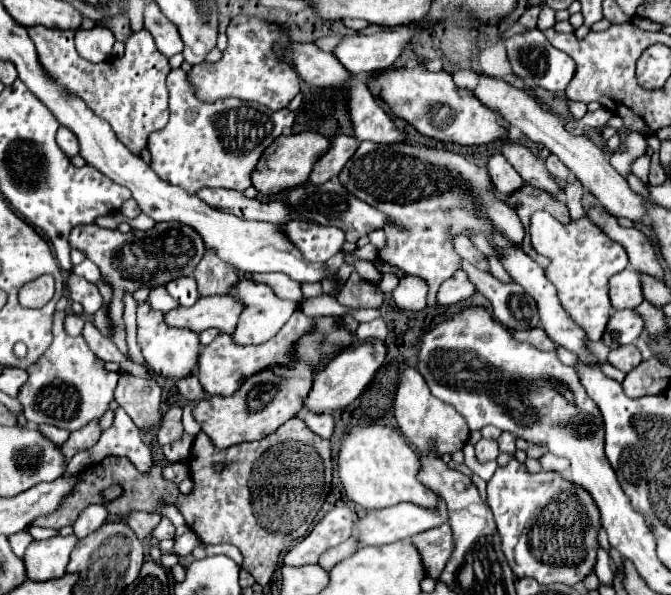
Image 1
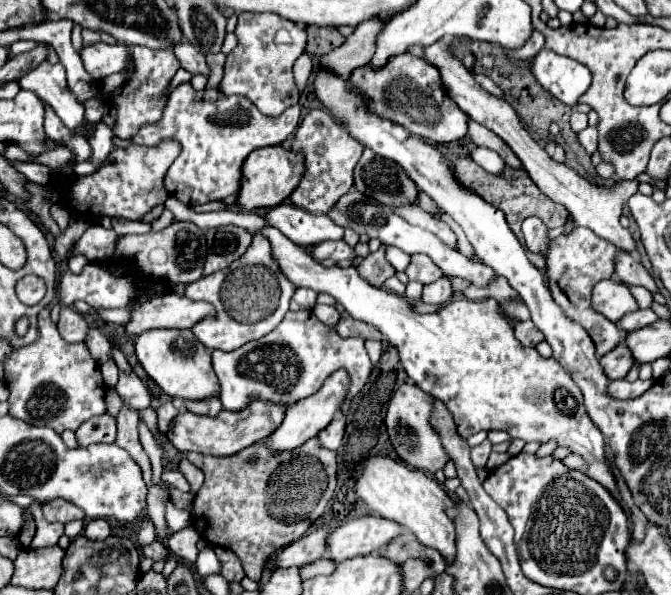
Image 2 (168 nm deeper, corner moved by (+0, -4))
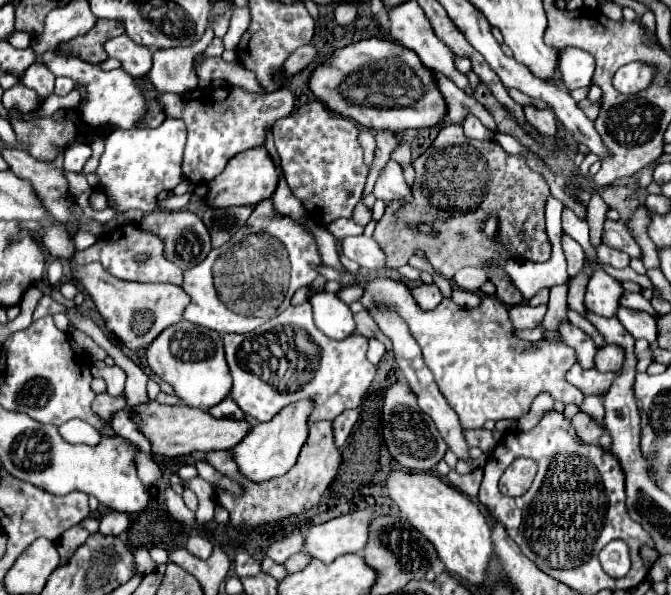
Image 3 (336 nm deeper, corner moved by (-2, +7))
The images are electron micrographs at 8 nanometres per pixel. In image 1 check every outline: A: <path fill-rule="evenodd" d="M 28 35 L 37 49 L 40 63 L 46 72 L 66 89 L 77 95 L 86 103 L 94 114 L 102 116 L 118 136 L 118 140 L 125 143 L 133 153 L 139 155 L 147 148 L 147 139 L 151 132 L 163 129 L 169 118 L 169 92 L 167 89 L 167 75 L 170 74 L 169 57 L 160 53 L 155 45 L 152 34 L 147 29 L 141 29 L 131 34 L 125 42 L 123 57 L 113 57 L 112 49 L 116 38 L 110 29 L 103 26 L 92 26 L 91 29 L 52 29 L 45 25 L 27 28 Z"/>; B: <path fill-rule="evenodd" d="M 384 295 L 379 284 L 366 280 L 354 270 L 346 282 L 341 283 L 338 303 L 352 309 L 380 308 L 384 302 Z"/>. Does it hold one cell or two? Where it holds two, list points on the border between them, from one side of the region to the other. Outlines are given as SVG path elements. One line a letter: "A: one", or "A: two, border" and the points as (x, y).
A: two, border (75, 30), (74, 48), (81, 56), (96, 63), (113, 57)
B: one

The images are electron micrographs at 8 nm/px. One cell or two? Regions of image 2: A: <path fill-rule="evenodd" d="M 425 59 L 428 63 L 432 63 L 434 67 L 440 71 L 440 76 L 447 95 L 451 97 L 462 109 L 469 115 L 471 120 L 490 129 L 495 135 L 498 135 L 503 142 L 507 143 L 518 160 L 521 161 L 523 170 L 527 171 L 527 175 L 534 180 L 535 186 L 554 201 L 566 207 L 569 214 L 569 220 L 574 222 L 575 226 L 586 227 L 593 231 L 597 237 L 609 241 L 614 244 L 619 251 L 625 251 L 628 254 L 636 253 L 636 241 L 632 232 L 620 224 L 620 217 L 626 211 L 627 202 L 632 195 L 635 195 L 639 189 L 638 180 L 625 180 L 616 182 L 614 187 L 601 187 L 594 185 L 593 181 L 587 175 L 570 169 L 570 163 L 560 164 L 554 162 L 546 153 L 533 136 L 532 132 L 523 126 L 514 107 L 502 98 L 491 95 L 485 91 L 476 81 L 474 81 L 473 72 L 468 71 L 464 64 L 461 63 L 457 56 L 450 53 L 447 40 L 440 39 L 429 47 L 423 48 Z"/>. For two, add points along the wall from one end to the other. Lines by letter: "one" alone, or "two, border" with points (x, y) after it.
A: one

